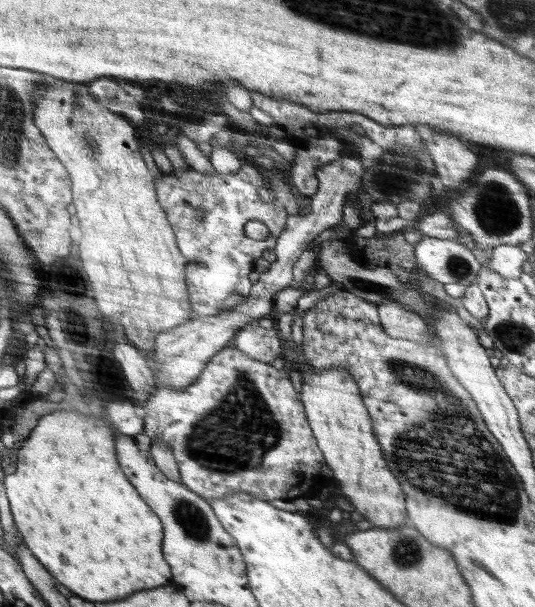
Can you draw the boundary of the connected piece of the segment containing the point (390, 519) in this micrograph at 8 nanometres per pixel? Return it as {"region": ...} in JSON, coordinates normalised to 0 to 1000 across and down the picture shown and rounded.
{"region":[[[619,603],[619,606],[611,606],[606,610],[602,616],[587,616],[581,608],[576,608],[566,618],[564,629],[564,666],[572,666],[572,679],[579,679],[579,699],[587,699],[587,718],[594,718],[594,731],[602,731],[602,745],[609,745],[609,764],[617,768],[617,773],[624,779],[622,787],[634,796],[639,812],[654,824],[654,827],[662,827],[662,837],[677,847],[677,850],[669,850],[669,843],[664,842],[665,853],[680,853],[688,860],[695,862],[697,870],[708,868],[714,871],[740,871],[744,868],[751,868],[755,863],[755,857],[759,857],[759,837],[755,837],[755,811],[751,811],[751,804],[748,804],[748,797],[740,794],[740,787],[736,787],[736,781],[721,771],[721,761],[718,761],[718,755],[714,755],[714,741],[710,741],[710,735],[707,735],[707,728],[703,728],[703,722],[699,722],[699,715],[695,715],[695,695],[692,695],[692,685],[688,685],[688,679],[684,679],[684,672],[680,672],[680,666],[677,666],[677,656],[673,656],[673,643],[669,643],[669,634],[664,631],[664,626],[658,626],[658,619],[650,610],[647,610],[645,603]]]}

